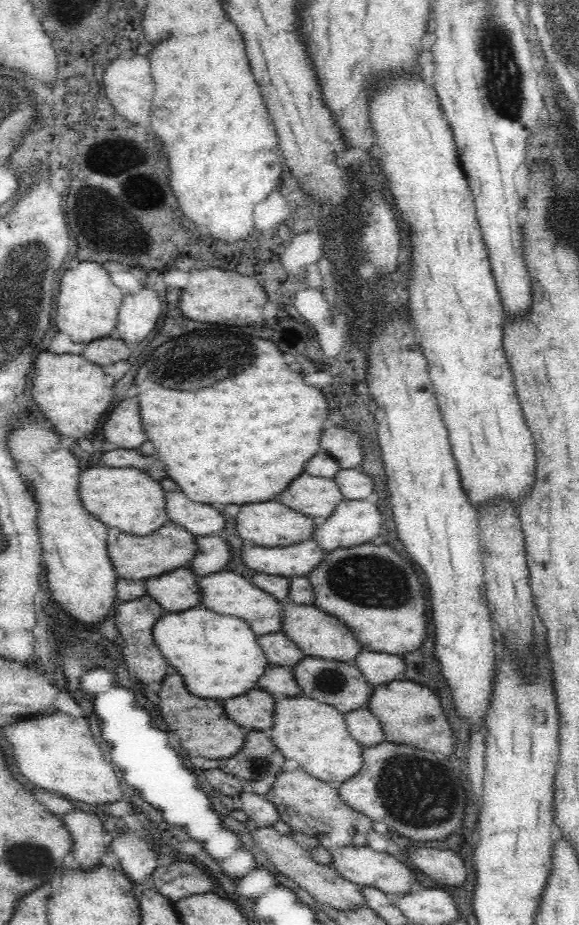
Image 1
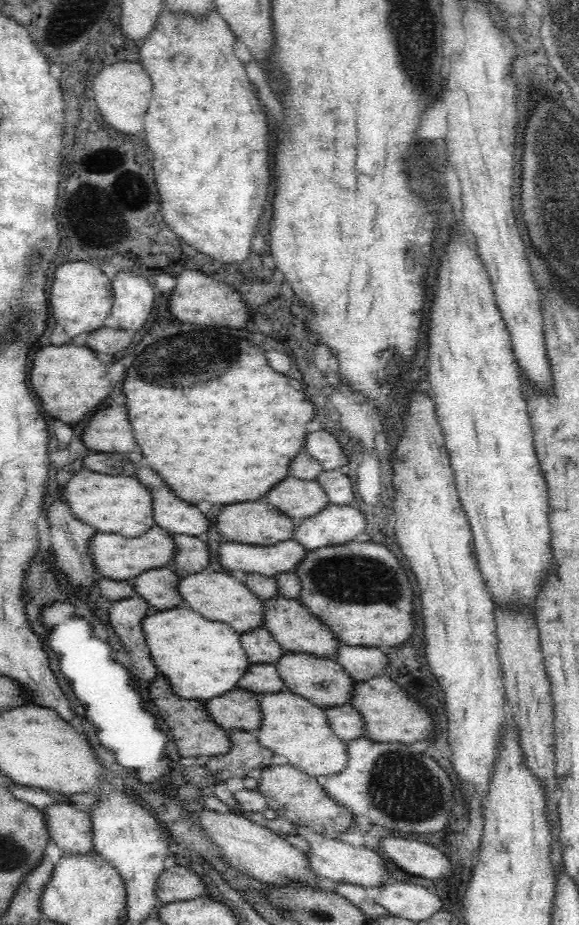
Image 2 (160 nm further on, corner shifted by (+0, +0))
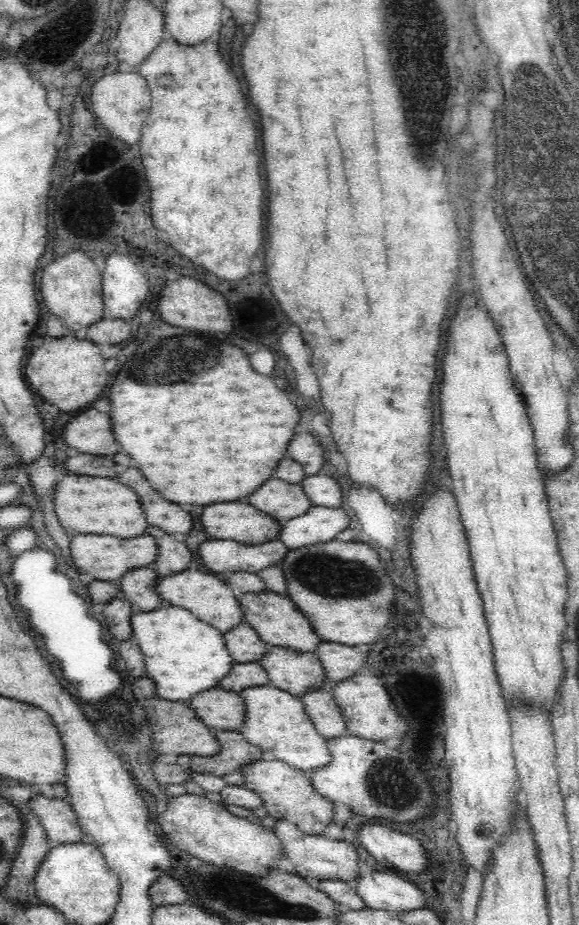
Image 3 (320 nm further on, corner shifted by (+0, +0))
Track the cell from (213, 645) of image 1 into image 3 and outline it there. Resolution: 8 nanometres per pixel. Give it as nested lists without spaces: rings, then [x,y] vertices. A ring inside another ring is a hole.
[[[162,602],[158,608],[130,614],[131,638],[142,651],[146,674],[154,681],[156,697],[171,701],[186,698],[218,686],[235,662],[224,645],[223,632],[202,623],[197,616],[182,607]]]

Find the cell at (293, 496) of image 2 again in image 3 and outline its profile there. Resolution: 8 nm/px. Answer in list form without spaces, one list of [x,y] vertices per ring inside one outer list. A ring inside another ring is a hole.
[[[278,478],[266,480],[266,484],[258,486],[258,490],[246,500],[282,525],[295,516],[302,516],[312,505],[300,485],[282,482]]]

